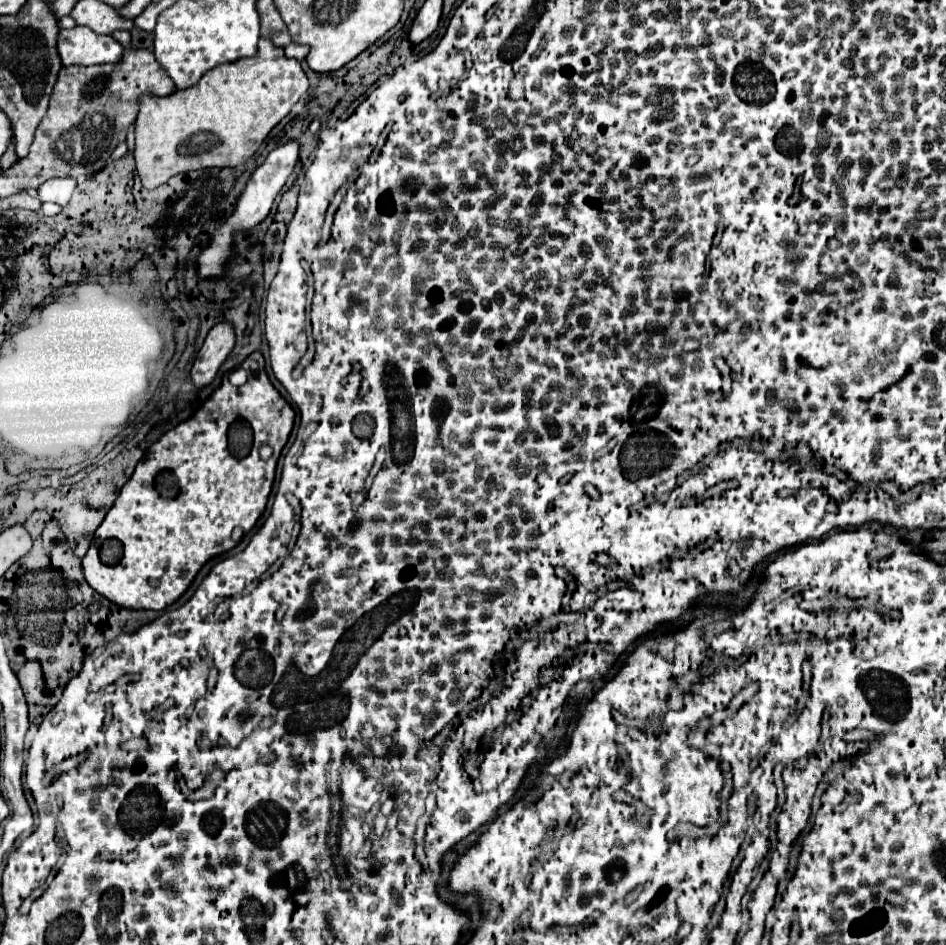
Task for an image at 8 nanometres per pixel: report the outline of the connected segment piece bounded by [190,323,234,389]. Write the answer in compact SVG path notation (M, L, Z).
M218 323L210 329L202 349L198 351L198 359L192 365L190 377L196 389L210 385L234 347L234 327L230 323Z

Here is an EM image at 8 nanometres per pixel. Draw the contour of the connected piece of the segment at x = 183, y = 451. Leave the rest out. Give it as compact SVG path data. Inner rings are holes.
M260 351L252 353L242 367L248 373L248 381L242 387L222 381L212 397L190 419L164 433L150 447L148 459L136 465L134 475L122 487L106 519L96 529L94 541L82 559L82 571L88 585L118 607L166 609L186 593L208 559L236 547L236 541L230 537L234 527L242 527L244 533L248 533L264 513L274 483L276 461L294 427L294 411L270 383ZM262 445L274 449L270 461L260 459ZM162 485L166 485L166 489L178 489L180 493L176 493L176 497L164 495Z

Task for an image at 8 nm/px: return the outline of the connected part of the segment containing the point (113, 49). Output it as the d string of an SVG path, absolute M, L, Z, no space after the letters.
M86 27L60 29L58 55L62 65L120 63L124 47L112 35L96 35Z

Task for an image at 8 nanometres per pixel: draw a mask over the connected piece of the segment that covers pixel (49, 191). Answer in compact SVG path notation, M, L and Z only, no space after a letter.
M54 177L54 179L48 179L46 183L42 183L38 187L38 199L42 203L52 201L52 203L58 203L60 207L64 207L70 201L74 189L76 189L76 179Z

